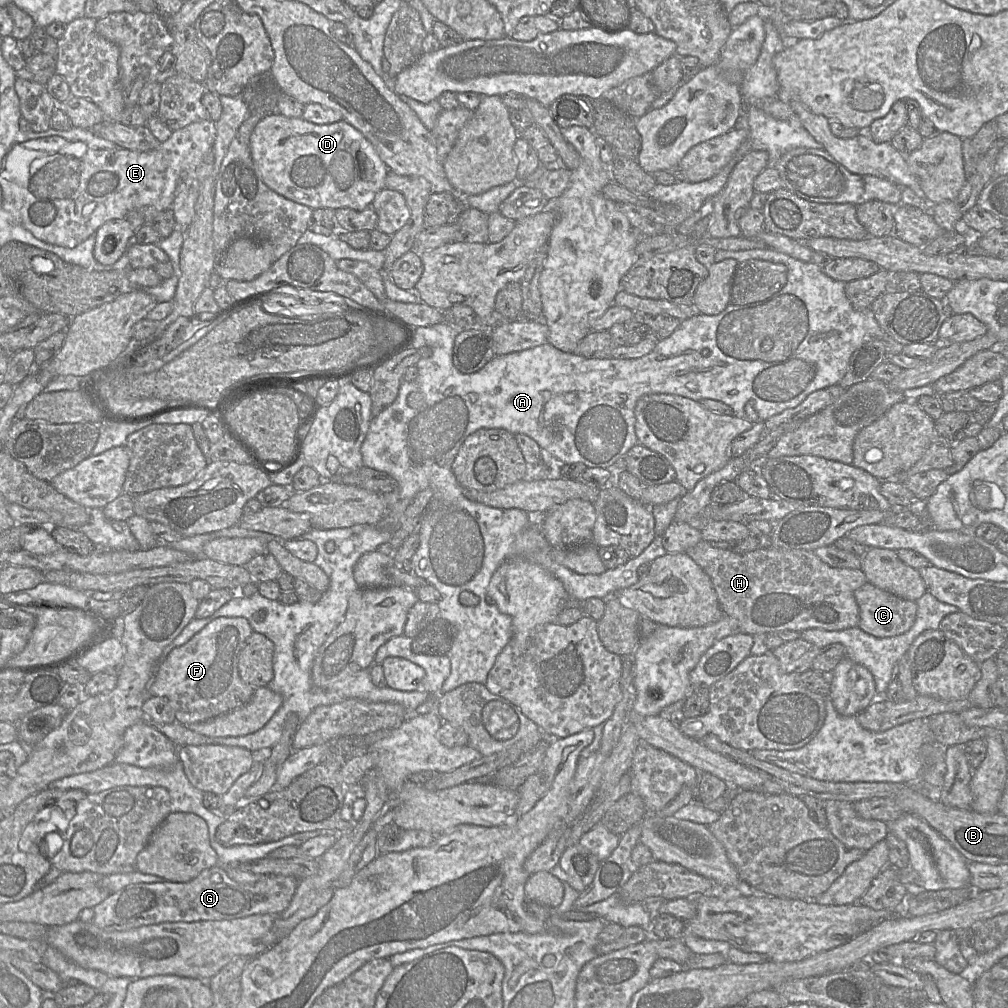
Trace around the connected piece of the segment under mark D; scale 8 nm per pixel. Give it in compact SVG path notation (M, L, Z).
M272 112L264 115L252 131L250 149L262 180L270 189L312 210L364 210L371 206L376 195L385 188L387 166L363 134L344 120L331 124L314 124L302 117L290 118Z

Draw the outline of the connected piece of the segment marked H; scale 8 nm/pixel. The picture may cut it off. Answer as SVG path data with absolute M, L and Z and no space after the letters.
M702 539L686 551L710 577L724 614L738 622L740 632L755 635L773 631L804 631L819 628L828 631L858 627L859 606L855 591L868 582L862 570L834 568L817 557L814 552L803 549L764 547L751 552L736 553L718 548Z

